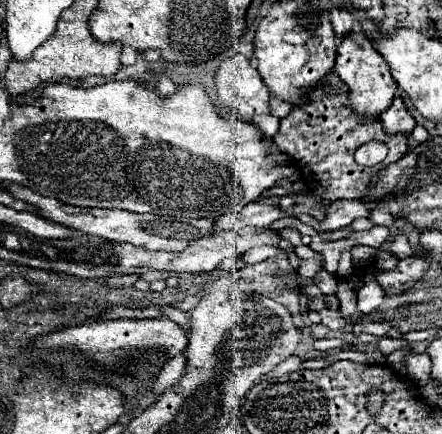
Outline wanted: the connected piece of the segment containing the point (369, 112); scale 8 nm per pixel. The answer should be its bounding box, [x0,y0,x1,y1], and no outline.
[336,33,398,119]

